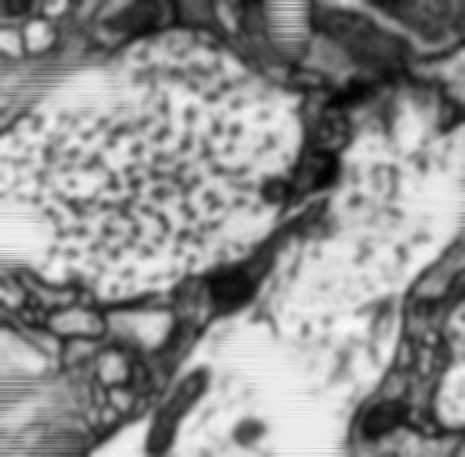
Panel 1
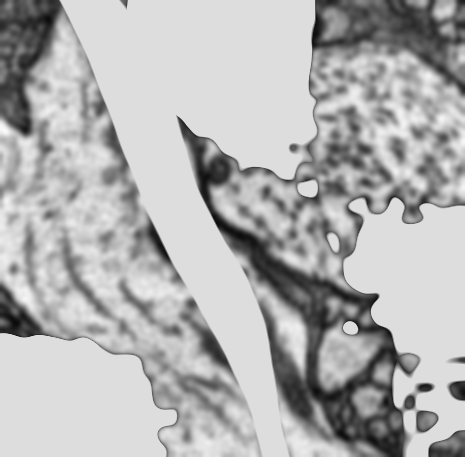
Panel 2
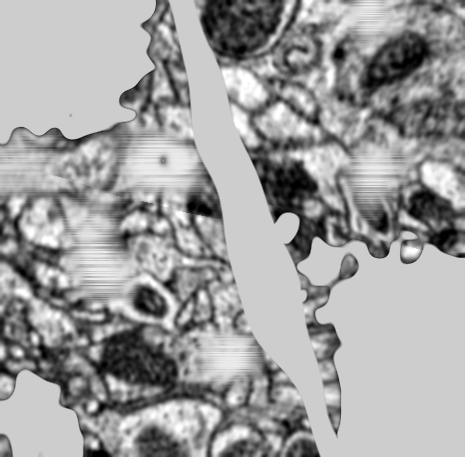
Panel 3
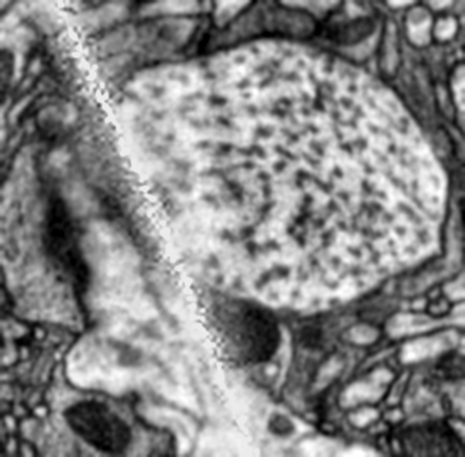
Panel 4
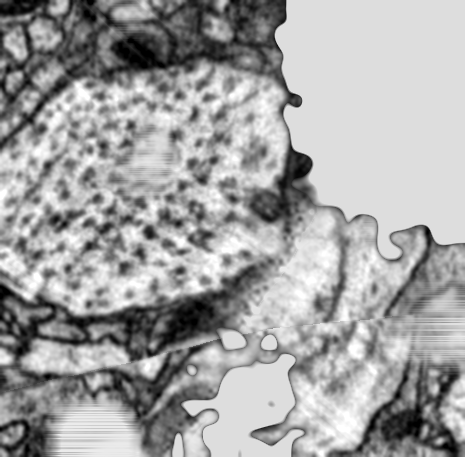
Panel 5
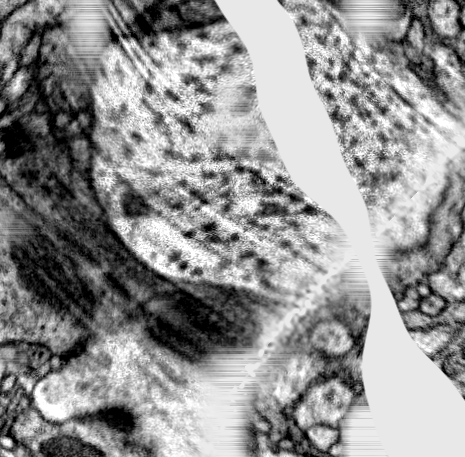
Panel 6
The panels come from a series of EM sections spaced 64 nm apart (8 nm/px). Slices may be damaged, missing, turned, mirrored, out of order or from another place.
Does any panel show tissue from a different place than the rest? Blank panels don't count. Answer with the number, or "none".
3

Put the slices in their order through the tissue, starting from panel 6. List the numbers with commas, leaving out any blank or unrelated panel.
6, 4, 1, 5, 2

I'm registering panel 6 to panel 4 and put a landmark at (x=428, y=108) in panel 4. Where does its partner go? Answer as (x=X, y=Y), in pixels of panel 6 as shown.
(x=453, y=87)

